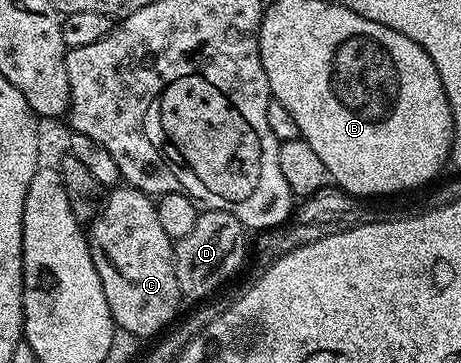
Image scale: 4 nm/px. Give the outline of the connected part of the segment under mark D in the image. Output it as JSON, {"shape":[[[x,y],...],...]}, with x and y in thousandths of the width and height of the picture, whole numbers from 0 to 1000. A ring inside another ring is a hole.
{"shape":[[[443,579],[427,592],[421,634],[380,664],[377,725],[390,813],[401,829],[434,832],[458,818],[529,727],[529,680],[540,680],[529,614],[497,584]]]}

